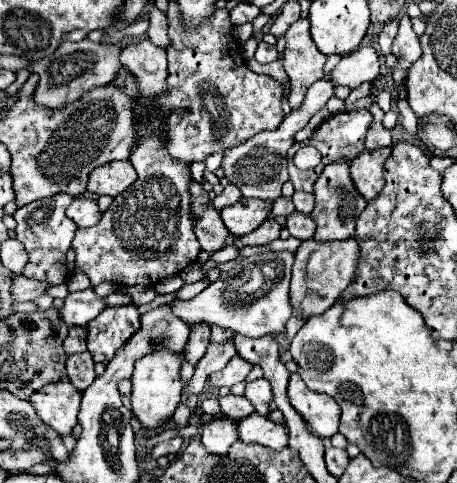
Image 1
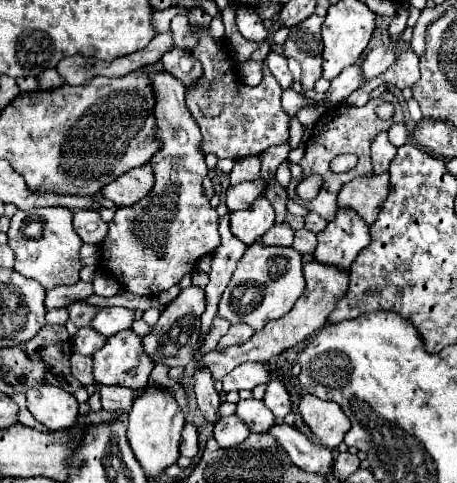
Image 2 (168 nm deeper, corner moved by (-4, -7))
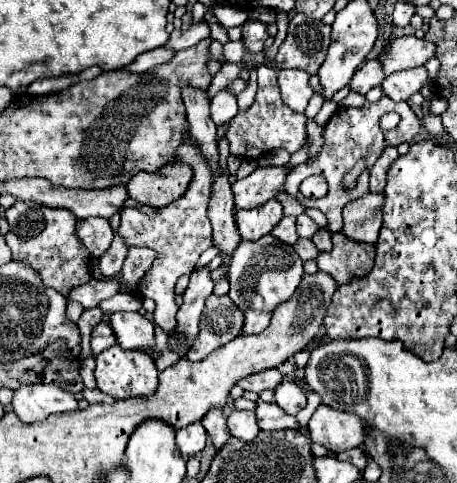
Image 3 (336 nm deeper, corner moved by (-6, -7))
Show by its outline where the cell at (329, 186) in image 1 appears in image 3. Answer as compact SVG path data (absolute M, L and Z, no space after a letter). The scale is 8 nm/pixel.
M333 233L333 249L321 251L317 261L319 271L329 273L337 285L349 283L361 275L367 275L373 267L375 245L371 243L355 243L347 239L343 233Z

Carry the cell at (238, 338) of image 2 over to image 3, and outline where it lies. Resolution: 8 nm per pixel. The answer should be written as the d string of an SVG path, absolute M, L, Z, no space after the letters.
M247 311L245 313L245 323L241 333L243 335L251 335L251 333L259 333L263 331L271 321L271 313L261 313L261 311Z

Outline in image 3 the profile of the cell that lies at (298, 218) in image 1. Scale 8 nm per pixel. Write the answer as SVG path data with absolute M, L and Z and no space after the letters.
M297 239L297 243L293 245L293 249L295 249L295 253L297 253L301 259L315 259L317 253L319 253L311 239Z

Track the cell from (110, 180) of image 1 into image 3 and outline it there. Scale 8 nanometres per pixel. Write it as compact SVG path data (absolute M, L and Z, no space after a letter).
M167 163L155 173L139 171L127 183L127 193L141 205L165 207L179 199L191 181L191 167L183 163Z

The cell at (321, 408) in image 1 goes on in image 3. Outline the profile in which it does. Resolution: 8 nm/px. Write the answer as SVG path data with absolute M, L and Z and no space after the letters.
M319 405L309 419L311 439L331 453L353 449L365 439L365 425L353 413L335 411L327 405Z

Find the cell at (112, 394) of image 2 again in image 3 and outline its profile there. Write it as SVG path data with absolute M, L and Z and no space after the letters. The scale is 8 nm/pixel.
M85 389L83 395L85 395L85 399L87 399L91 405L95 405L95 403L113 403L113 401L115 401L113 395L107 395L107 393L99 391L99 389L93 389L93 391L91 391L91 389Z

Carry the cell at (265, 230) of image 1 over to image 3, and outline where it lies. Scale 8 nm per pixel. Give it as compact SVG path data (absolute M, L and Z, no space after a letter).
M283 217L281 223L273 227L271 235L273 235L275 239L287 243L287 245L293 245L293 243L297 241L297 237L299 237L297 231L295 231L295 217Z

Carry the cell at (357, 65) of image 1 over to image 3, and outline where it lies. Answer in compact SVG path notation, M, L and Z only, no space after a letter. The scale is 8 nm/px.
M403 35L403 37L393 39L383 49L379 61L381 61L383 73L391 75L399 69L409 69L409 67L423 65L433 55L435 55L435 45L433 43L429 43L425 39L417 39L413 35Z

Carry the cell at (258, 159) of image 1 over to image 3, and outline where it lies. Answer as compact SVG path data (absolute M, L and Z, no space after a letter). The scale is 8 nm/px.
M371 59L371 61L365 61L353 75L349 87L351 91L355 93L361 93L361 95L367 95L367 91L375 85L381 85L381 81L385 79L383 75L383 69L381 69L381 63L379 59Z

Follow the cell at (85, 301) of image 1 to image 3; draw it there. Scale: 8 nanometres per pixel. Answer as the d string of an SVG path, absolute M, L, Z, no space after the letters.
M113 313L109 315L109 325L123 349L143 349L155 347L153 325L141 313Z

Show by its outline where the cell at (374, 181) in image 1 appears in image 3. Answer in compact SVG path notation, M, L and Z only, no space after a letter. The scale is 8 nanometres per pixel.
M367 193L343 209L343 233L353 241L375 243L381 229L381 205L385 193Z

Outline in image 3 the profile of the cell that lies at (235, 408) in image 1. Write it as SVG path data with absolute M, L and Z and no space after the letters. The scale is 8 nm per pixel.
M257 401L257 423L263 431L277 431L277 429L297 429L299 423L295 417L283 413L277 403L265 403L265 401Z

